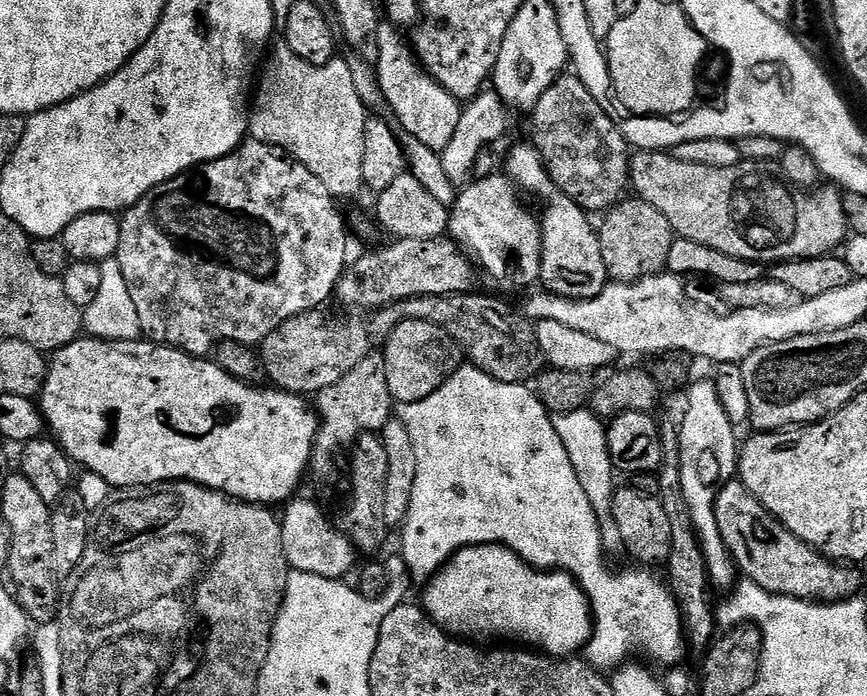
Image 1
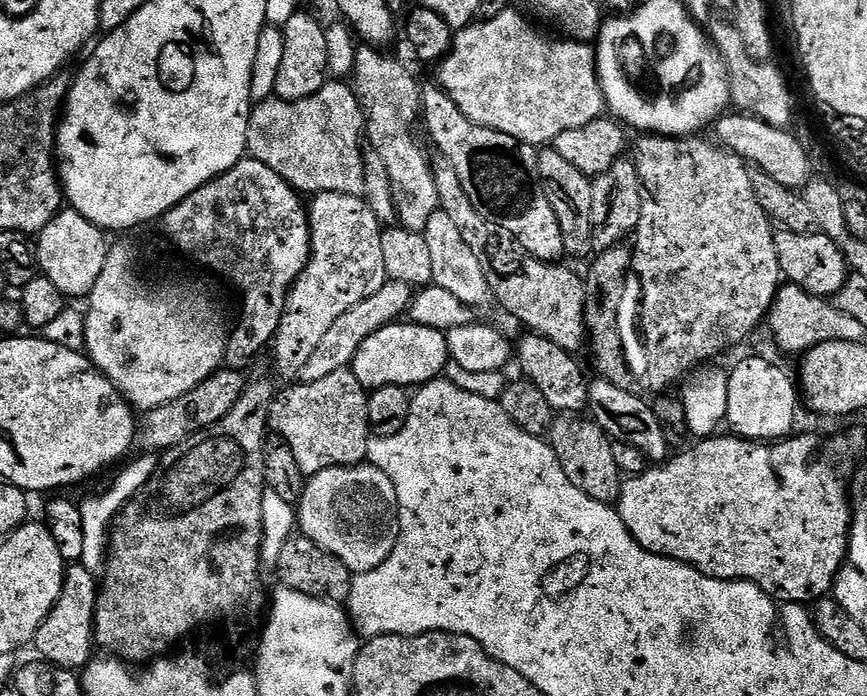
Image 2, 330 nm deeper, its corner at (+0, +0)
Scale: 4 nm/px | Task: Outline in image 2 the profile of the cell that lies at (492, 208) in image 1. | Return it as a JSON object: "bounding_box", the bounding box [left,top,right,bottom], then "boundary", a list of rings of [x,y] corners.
{"bounding_box":[299,280,410,384],"boundary":[[[388,280],[382,286],[382,290],[378,290],[378,294],[370,294],[370,298],[358,302],[358,306],[346,310],[346,314],[342,314],[342,318],[338,318],[338,322],[334,322],[334,326],[330,326],[330,330],[326,330],[322,342],[318,342],[314,354],[310,354],[310,358],[302,366],[299,379],[305,384],[318,382],[318,378],[327,378],[330,374],[334,374],[334,370],[349,367],[355,352],[362,346],[362,342],[365,342],[366,338],[369,338],[370,334],[374,334],[380,327],[399,321],[405,315],[409,304],[410,289],[408,285]]]}

